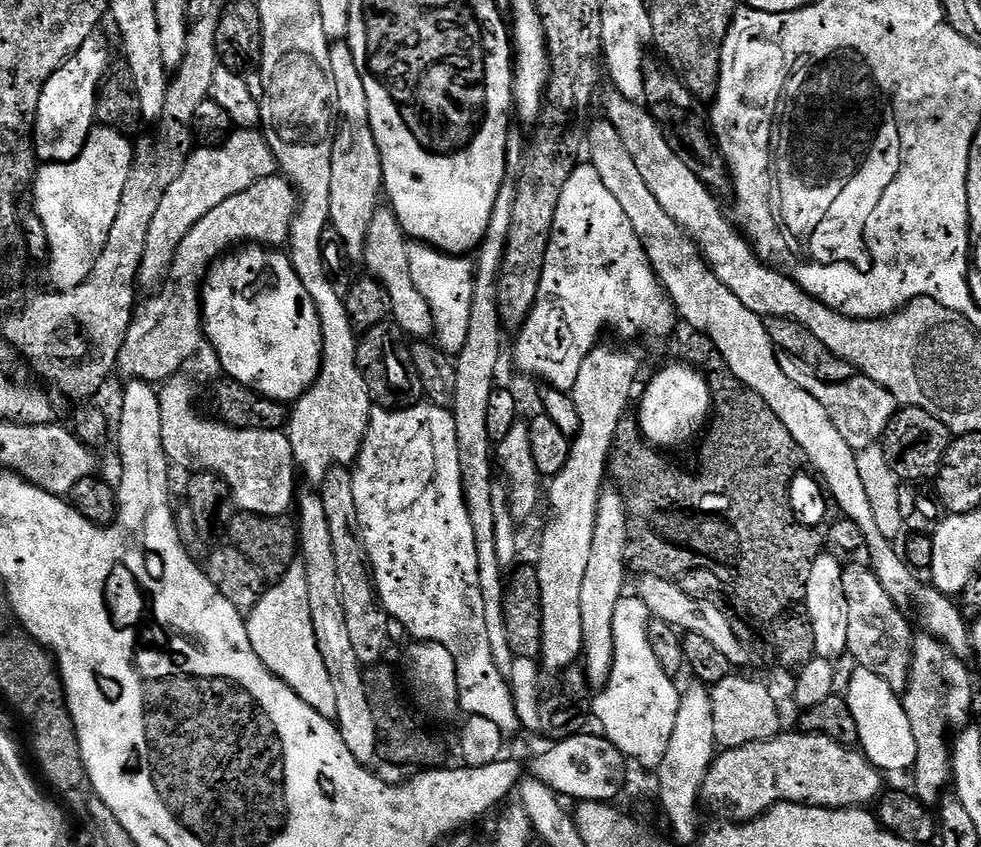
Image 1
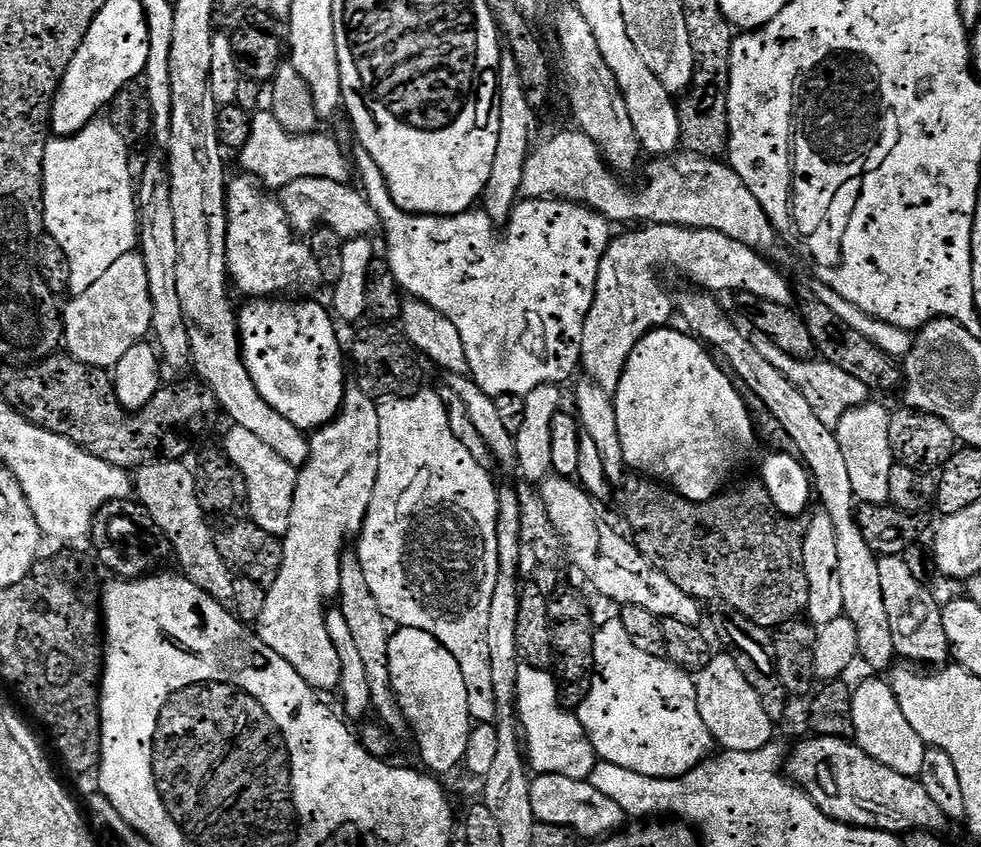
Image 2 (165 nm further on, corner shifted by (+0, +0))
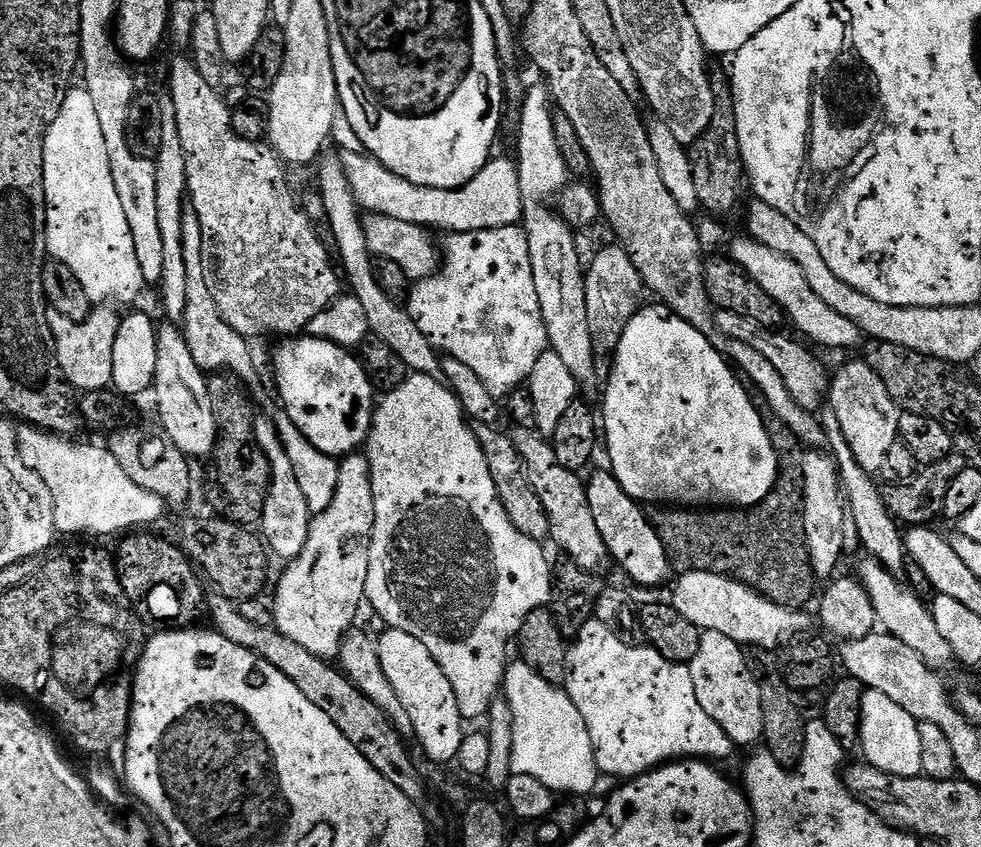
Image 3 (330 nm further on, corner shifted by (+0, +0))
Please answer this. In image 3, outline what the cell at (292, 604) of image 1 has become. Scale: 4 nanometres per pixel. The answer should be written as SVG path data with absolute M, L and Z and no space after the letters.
M353 454L339 461L338 490L334 502L325 512L319 513L308 527L306 546L296 560L280 576L276 584L276 601L271 601L272 619L276 631L286 638L298 642L305 650L310 650L318 658L329 662L335 661L344 644L344 637L353 631L356 615L360 612L360 603L365 603L364 587L370 562L370 542L374 530L374 494L368 457L364 454Z

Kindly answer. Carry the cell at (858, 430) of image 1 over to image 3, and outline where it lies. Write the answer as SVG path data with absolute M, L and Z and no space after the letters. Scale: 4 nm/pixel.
M720 312L715 317L714 324L717 329L720 328L719 331L723 335L733 340L742 340L745 344L754 346L754 350L758 350L758 354L764 355L774 365L774 370L778 370L778 374L782 374L782 382L786 384L786 390L790 390L794 400L807 412L816 414L821 411L820 403L823 400L825 403L826 393L830 388L830 376L829 373L824 373L823 366L816 361L815 354L817 355L817 353L815 351L807 352L803 348L805 345L799 339L796 341L791 340L788 336L776 336L780 334L767 328L760 328L752 321L729 312Z

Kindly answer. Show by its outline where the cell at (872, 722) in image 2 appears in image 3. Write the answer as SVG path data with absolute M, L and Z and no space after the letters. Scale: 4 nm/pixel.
M865 691L862 698L859 747L864 748L863 759L886 774L910 778L922 773L922 746L918 735L918 722L910 714L906 714L906 710L898 706L898 702L886 698L886 694Z

